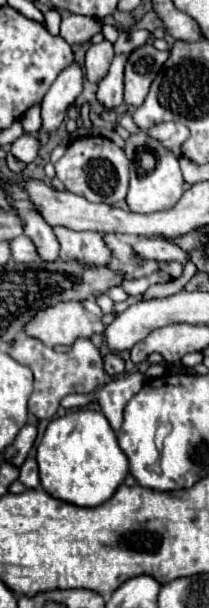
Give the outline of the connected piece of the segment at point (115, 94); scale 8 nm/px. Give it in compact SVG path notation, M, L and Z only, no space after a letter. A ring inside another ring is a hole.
M124 54L114 56L108 74L98 82L96 100L104 110L116 110L118 106L122 106L122 76L124 76L126 58L128 56Z

